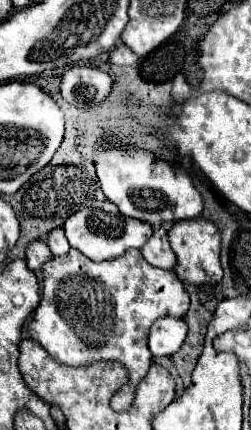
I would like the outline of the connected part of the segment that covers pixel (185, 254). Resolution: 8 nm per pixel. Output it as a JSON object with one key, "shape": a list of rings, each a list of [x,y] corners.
{"shape":[[[197,217],[197,219],[189,219],[189,221],[177,221],[173,223],[171,231],[169,231],[169,241],[171,241],[171,249],[177,255],[177,265],[175,265],[175,273],[183,283],[189,285],[217,285],[223,279],[223,269],[221,269],[221,261],[219,261],[219,251],[221,251],[221,233],[217,229],[215,223]]]}

